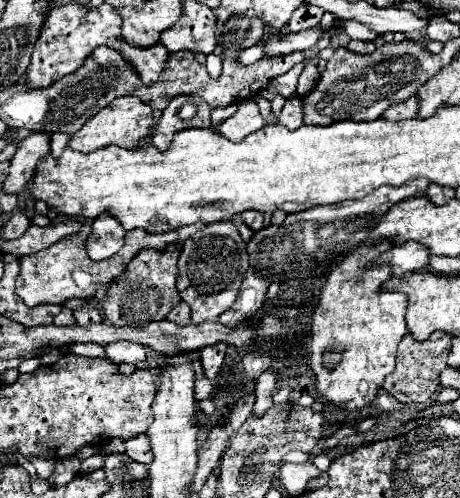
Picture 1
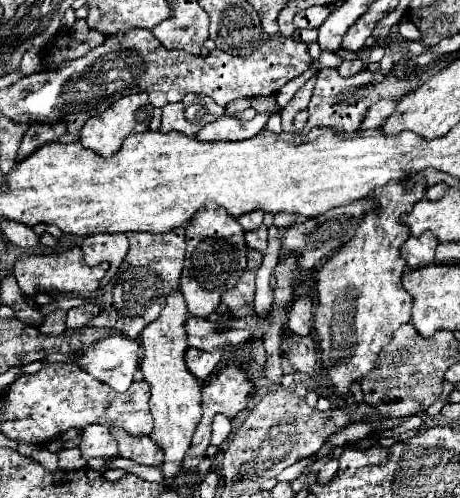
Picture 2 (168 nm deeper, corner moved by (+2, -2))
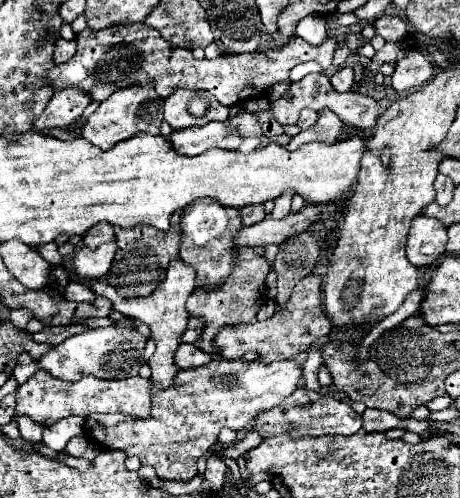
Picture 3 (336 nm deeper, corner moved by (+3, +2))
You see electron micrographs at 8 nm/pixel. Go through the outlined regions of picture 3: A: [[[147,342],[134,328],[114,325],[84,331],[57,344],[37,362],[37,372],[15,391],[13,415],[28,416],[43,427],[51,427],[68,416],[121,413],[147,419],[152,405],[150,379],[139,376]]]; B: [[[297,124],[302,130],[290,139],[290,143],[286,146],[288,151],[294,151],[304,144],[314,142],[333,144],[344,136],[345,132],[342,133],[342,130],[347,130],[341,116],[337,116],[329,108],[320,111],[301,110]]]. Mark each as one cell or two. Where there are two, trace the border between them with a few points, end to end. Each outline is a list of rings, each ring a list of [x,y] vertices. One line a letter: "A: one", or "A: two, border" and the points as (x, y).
A: two, border (37, 368), (45, 369), (67, 381), (75, 381), (88, 374), (103, 379), (138, 376)
B: two, border (317, 111), (314, 123), (302, 130)

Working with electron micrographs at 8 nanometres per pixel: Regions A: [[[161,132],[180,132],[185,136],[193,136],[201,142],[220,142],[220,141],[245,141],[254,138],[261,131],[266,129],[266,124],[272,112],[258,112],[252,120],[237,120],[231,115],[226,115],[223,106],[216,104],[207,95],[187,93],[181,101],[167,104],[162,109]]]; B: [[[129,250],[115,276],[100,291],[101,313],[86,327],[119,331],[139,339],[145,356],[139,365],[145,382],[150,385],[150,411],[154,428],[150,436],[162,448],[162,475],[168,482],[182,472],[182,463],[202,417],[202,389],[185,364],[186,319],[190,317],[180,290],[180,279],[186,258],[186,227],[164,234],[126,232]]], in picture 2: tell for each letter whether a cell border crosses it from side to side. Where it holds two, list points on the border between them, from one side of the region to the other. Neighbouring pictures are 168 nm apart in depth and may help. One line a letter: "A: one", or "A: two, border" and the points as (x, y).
A: two, border (225, 115), (221, 115), (207, 123), (195, 136)
B: two, border (179, 289), (172, 290), (167, 295), (159, 314), (140, 332), (139, 338)

